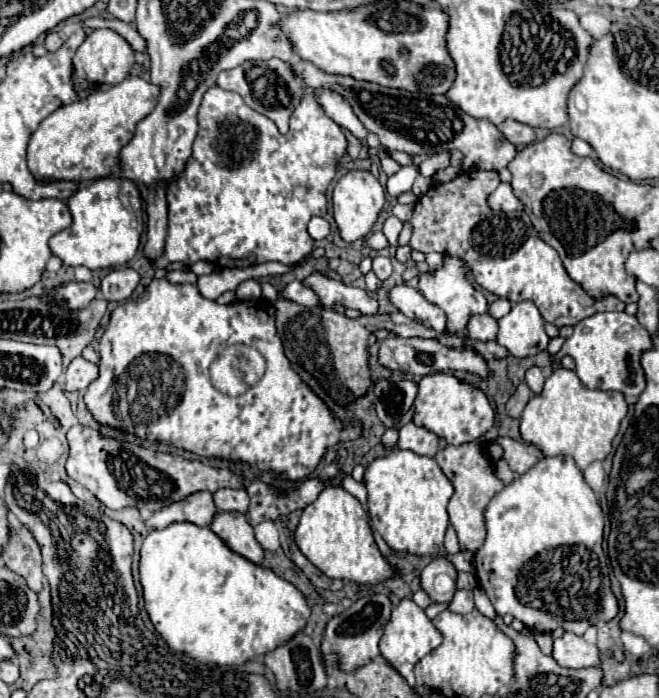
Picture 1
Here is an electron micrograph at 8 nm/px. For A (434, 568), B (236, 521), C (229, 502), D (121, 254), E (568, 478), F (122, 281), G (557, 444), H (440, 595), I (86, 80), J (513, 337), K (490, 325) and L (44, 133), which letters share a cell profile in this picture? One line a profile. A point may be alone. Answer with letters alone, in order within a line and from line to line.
A H
B
C
D
E
F
G
I
J
K
L

